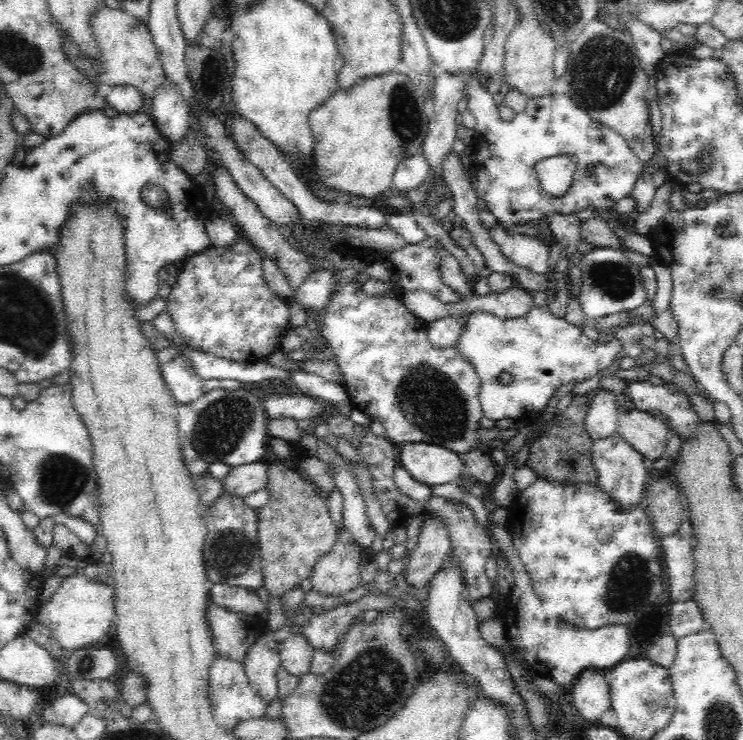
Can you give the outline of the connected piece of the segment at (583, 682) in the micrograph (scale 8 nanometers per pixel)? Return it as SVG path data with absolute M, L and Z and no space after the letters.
M584 670L574 682L572 714L584 716L588 722L598 722L608 708L612 708L612 698L606 670Z

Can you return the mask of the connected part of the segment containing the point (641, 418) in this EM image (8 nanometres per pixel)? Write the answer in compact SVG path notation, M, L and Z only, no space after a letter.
M632 410L632 412L620 414L620 424L616 432L646 460L654 462L660 456L664 456L664 450L668 448L670 434L666 428L668 426L652 418L648 412Z

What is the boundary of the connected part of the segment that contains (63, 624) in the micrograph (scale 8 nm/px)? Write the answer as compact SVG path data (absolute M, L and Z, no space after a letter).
M76 572L60 582L60 588L52 596L50 604L42 606L36 620L46 624L54 638L66 652L74 652L86 646L94 646L104 640L110 628L116 624L116 592L108 584L88 578L86 572Z

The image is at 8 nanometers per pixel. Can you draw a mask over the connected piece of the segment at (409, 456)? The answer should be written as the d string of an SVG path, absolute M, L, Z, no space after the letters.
M426 442L402 444L400 464L406 468L406 472L412 474L414 480L426 486L458 482L464 476L466 468L466 460L462 460L462 454Z

